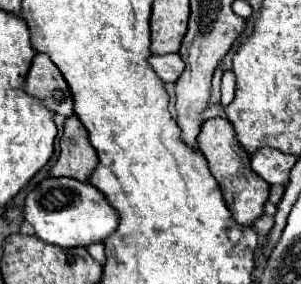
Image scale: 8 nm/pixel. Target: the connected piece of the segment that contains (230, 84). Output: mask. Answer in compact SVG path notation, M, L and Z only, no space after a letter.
M226 71L226 75L222 77L222 97L220 97L220 105L226 107L232 99L234 99L234 89L236 89L236 79L232 71Z

